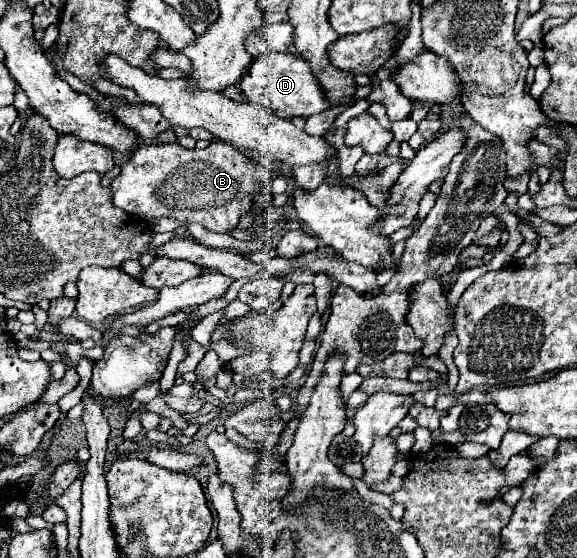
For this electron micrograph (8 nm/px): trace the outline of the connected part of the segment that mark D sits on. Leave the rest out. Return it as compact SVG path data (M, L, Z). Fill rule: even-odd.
M270 51L264 57L256 59L246 75L240 81L240 89L246 95L248 101L262 105L264 109L270 109L272 113L278 113L284 119L290 117L310 117L314 113L320 113L328 109L328 101L324 99L322 87L316 77L310 71L310 65L302 61L302 57L286 53L286 51Z

